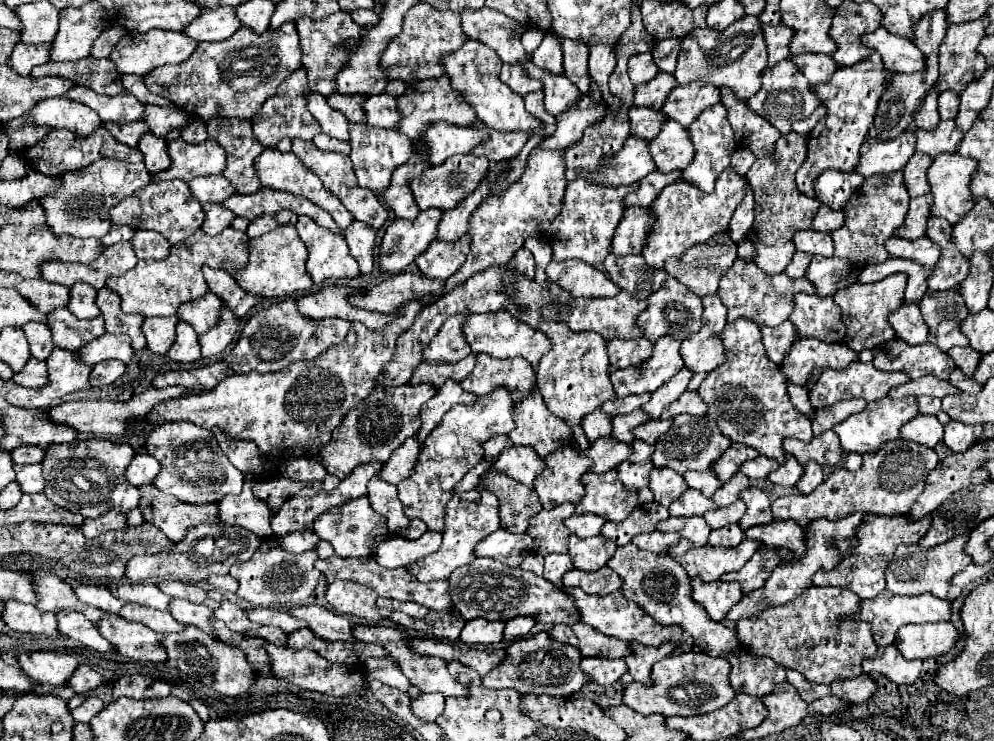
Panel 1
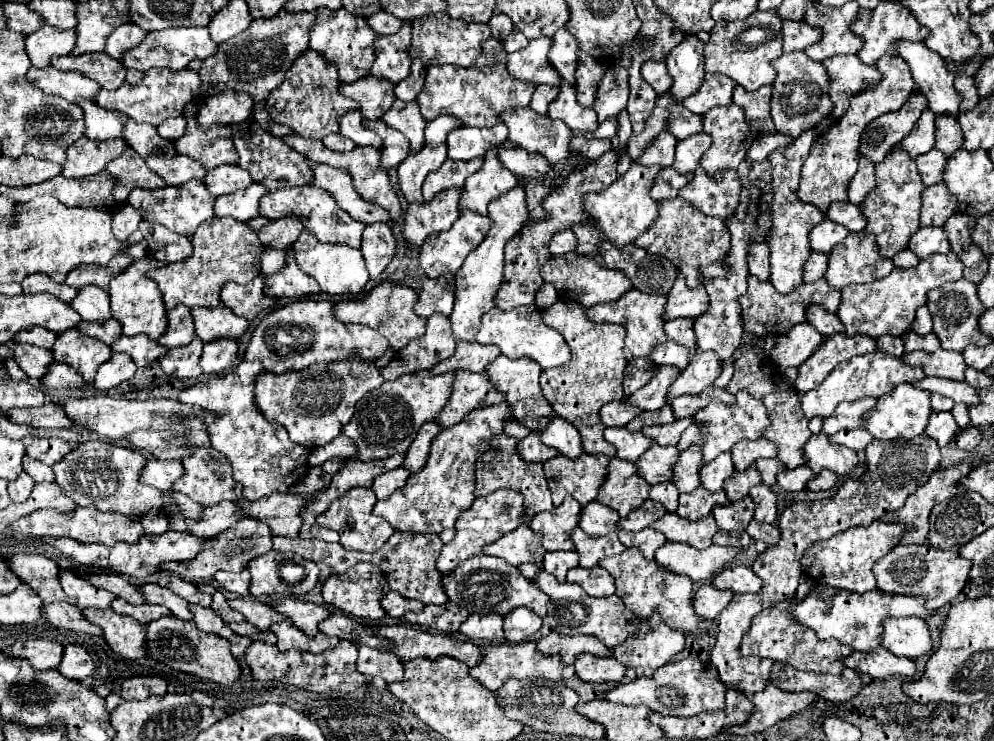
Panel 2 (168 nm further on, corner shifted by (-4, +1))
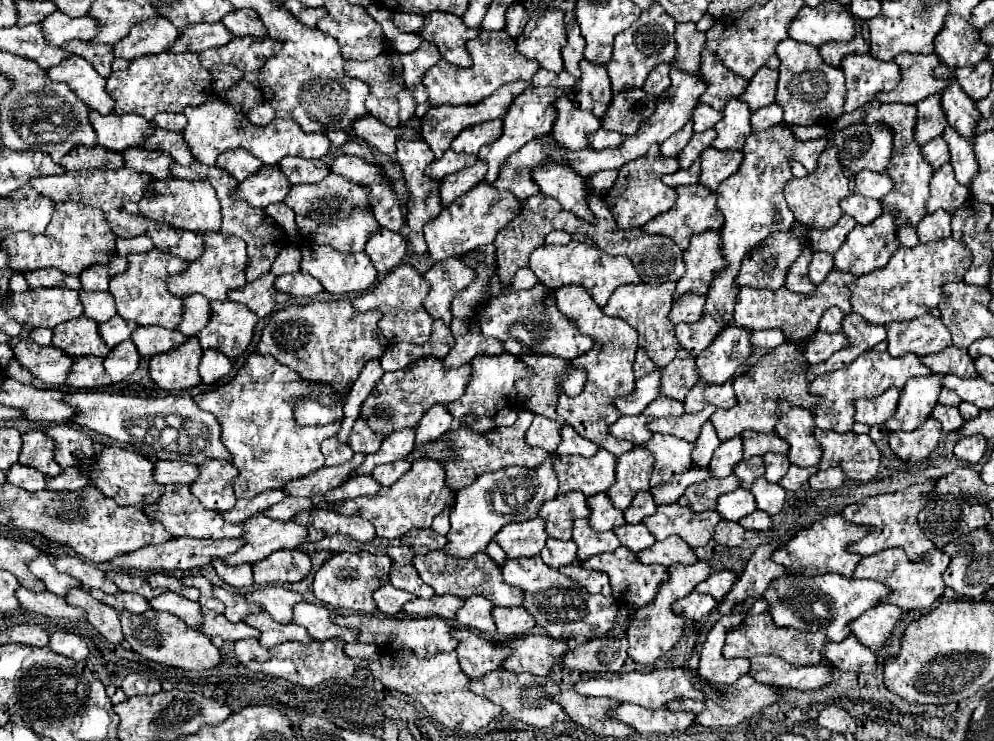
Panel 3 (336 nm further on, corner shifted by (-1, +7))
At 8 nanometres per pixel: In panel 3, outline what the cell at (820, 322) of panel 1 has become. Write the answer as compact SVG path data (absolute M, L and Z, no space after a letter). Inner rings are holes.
M830 308L828 312L824 312L818 330L828 332L828 334L836 334L836 332L842 330L842 320L844 320L842 310L840 308Z

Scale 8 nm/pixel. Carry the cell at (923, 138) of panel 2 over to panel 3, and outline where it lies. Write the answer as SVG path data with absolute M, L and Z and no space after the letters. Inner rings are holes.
M940 94L928 96L926 100L916 104L918 108L918 124L916 124L916 140L920 144L930 142L932 138L940 136L948 126L944 110L940 108Z

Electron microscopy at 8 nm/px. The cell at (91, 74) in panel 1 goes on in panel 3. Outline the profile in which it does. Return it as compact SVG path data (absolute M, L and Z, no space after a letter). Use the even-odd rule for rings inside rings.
M72 40L72 42L64 44L62 48L68 50L70 54L76 54L76 56L82 56L84 60L88 60L100 76L104 76L104 78L110 76L110 72L112 72L110 66L112 66L112 60L116 58L116 56L112 56L112 46Z

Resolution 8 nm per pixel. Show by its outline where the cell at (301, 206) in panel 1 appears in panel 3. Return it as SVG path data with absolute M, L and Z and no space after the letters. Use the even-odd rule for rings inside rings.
M330 172L320 184L292 186L284 204L296 212L296 224L306 238L314 244L328 244L338 252L362 252L372 232L378 232L380 228L368 204L368 188L352 184L334 172Z

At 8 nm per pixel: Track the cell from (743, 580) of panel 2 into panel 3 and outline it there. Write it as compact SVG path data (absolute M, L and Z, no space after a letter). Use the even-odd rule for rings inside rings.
M722 570L722 572L714 572L708 580L700 582L694 590L700 592L700 594L708 594L712 596L716 602L720 602L724 598L724 594L728 594L732 590L732 584L736 580L736 574L734 572L728 572L728 570Z

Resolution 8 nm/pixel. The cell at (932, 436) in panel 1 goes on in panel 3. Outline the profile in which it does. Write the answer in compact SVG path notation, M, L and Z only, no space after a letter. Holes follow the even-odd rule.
M936 404L930 416L936 416L936 420L942 422L942 432L946 432L946 434L960 430L962 424L964 424L964 418L962 418L962 414L958 412L956 406L942 406L942 404Z

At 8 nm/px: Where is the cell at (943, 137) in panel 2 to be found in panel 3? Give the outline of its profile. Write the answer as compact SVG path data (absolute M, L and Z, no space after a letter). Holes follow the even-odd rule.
M950 126L944 130L942 136L946 138L952 154L950 164L954 166L956 180L968 188L968 184L972 182L972 176L976 176L976 156L972 152L972 146L968 144L968 140L958 136L956 130L952 130Z

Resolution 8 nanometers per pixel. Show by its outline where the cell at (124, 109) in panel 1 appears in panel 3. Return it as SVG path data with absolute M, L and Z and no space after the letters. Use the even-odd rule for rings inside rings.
M182 52L182 54L160 54L160 56L142 56L130 62L128 70L112 72L108 78L108 94L116 100L118 114L140 114L146 120L152 120L158 112L178 112L184 108L200 106L212 96L210 72L200 64L198 52Z

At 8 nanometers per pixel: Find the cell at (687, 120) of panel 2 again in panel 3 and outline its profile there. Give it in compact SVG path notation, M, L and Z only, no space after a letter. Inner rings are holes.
M698 104L692 120L694 120L694 130L704 132L708 128L714 128L714 124L718 124L722 120L722 112L712 110L708 104Z

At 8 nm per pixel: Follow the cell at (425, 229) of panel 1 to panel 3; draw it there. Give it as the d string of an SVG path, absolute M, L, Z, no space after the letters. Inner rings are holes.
M478 160L474 166L468 166L452 176L446 176L440 182L440 198L442 204L448 206L450 202L454 202L458 196L462 196L464 192L468 192L470 188L474 188L480 180L484 180L486 176L486 164L482 160Z

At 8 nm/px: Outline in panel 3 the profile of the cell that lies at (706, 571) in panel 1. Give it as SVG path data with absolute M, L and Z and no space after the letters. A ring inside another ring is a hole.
M670 536L662 542L654 542L652 548L636 552L636 558L642 560L644 564L662 564L662 566L696 562L694 550L680 536Z

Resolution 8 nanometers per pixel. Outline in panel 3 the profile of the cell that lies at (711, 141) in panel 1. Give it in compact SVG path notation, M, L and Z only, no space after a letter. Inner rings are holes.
M734 98L724 108L724 118L716 124L716 140L712 142L718 150L742 150L744 140L752 134L750 108L742 100Z

